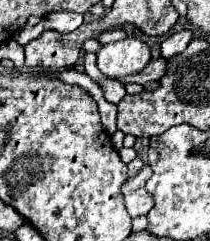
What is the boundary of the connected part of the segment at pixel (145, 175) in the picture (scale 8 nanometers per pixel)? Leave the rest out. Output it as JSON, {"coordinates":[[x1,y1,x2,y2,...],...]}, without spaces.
{"coordinates":[[143,166,143,170,139,170,139,174,127,178,127,182,121,186,123,202,125,202,125,208,131,218,145,216,153,208,153,198,145,190,145,182,151,178,151,174,153,174,151,168]]}

